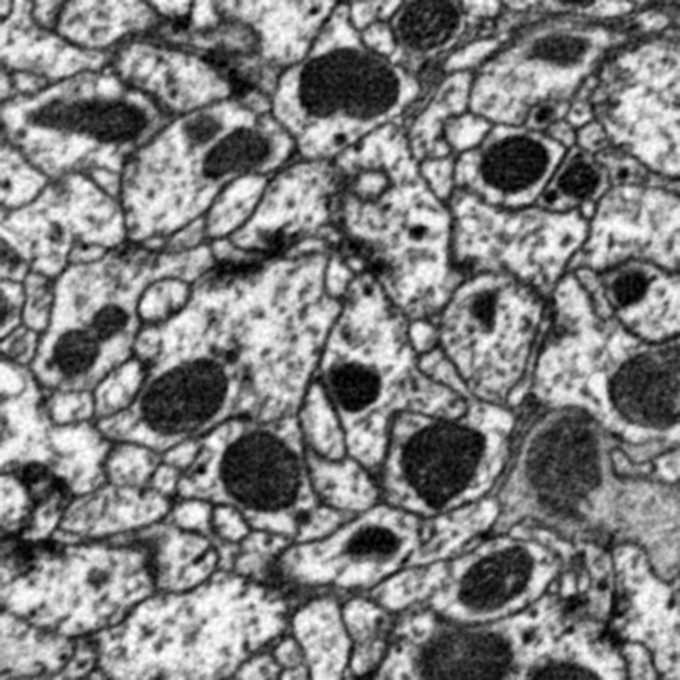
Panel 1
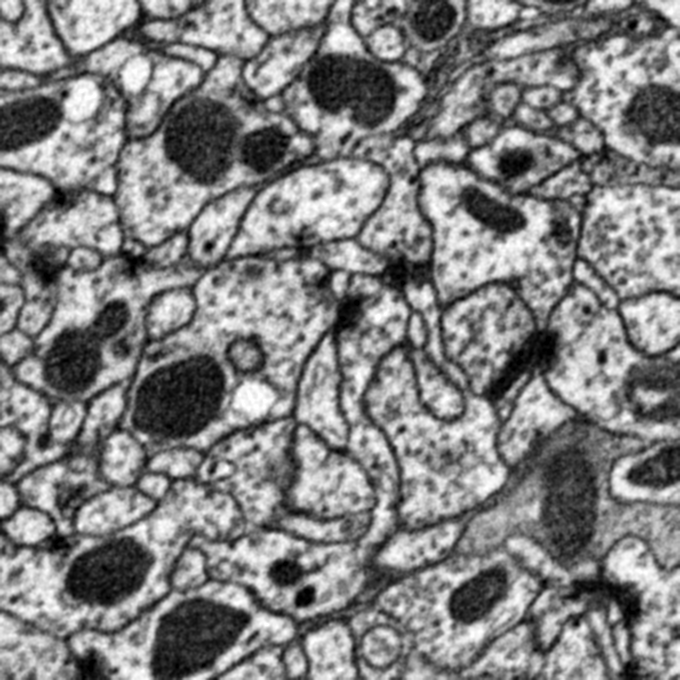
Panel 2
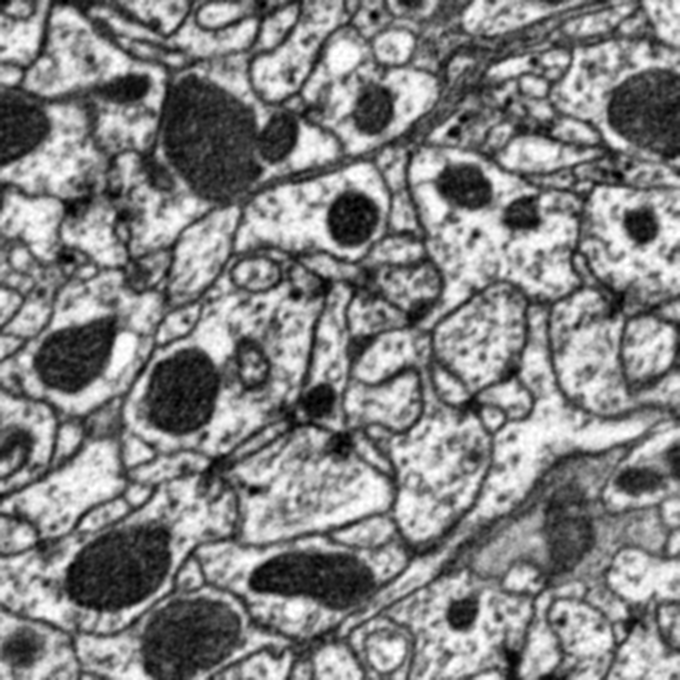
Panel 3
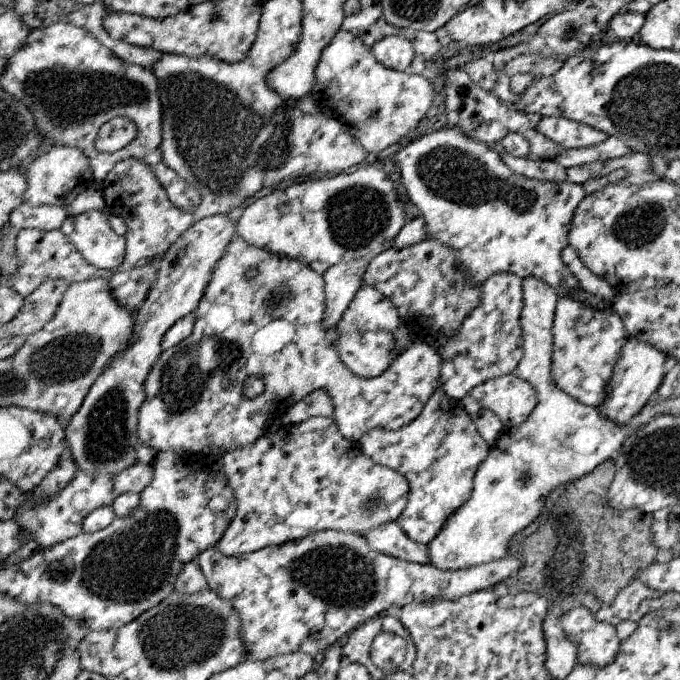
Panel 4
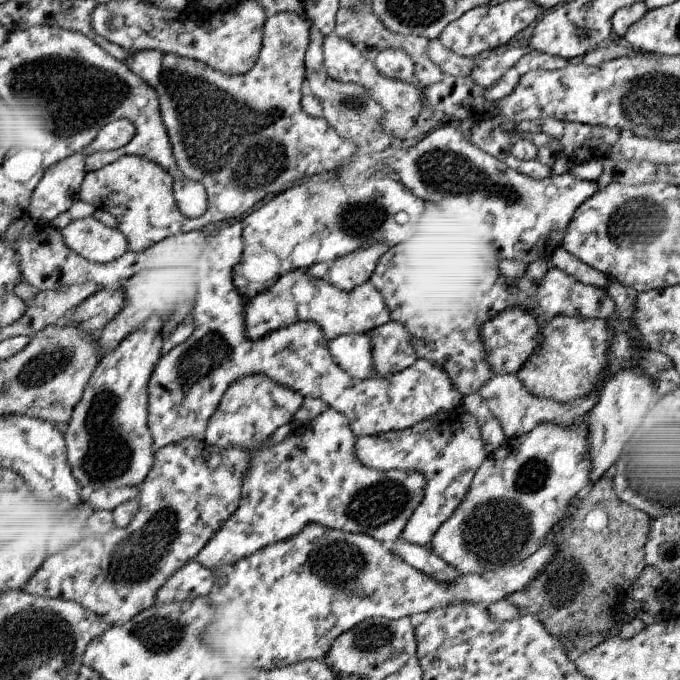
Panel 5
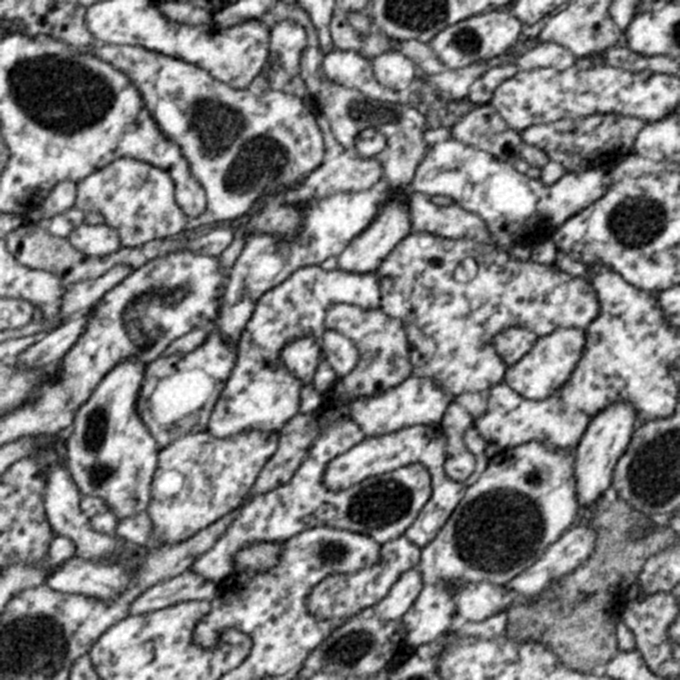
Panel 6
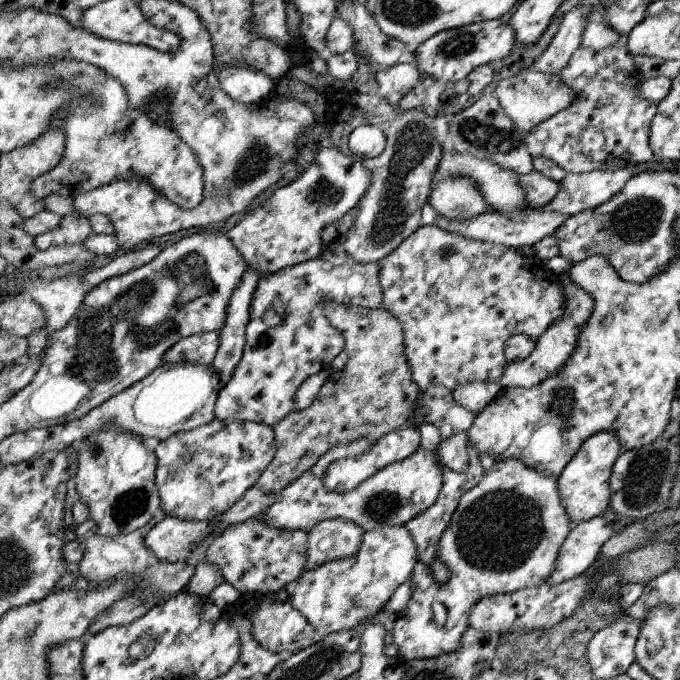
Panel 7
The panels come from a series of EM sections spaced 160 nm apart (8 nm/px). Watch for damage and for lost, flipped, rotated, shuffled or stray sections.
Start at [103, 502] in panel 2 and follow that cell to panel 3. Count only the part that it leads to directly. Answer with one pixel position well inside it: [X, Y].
[107, 514]

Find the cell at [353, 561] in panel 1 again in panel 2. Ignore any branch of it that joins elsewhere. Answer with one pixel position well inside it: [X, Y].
[405, 551]

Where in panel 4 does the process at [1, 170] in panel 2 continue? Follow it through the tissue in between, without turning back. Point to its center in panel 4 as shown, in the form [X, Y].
[47, 218]

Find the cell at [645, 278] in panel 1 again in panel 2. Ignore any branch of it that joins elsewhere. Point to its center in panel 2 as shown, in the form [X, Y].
[655, 324]

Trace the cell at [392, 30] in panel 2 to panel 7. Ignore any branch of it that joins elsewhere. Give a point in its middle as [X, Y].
[394, 83]

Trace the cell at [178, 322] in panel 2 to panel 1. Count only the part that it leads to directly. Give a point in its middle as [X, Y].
[165, 298]

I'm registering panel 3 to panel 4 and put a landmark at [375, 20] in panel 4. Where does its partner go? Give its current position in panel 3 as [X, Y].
[375, 20]

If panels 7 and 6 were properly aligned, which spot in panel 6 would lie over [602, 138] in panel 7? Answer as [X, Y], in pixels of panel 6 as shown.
[602, 138]

